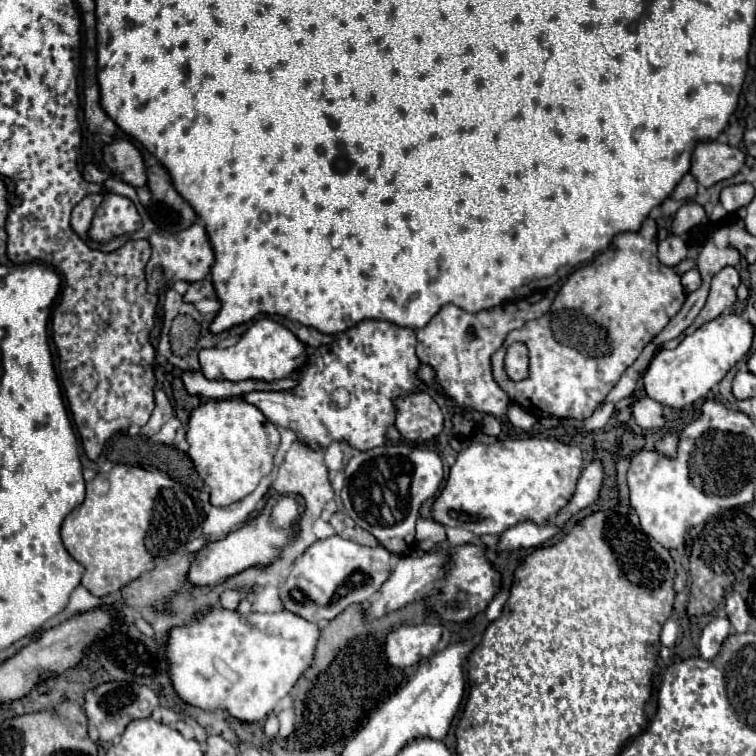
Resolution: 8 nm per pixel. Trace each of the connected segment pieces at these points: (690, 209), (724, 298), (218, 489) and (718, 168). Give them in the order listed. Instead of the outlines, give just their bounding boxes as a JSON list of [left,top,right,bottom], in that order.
[[672,202,706,234],[682,266,740,336],[188,398,280,506],[690,142,744,188]]

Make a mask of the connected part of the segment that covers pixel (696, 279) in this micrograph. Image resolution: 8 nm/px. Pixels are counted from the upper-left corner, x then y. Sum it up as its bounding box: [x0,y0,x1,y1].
[682,268,702,294]

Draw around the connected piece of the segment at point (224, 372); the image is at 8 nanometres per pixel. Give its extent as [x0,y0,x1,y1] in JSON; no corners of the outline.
[198,318,306,380]

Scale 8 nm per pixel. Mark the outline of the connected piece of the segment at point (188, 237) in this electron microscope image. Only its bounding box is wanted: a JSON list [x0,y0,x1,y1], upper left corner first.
[129,218,214,282]

